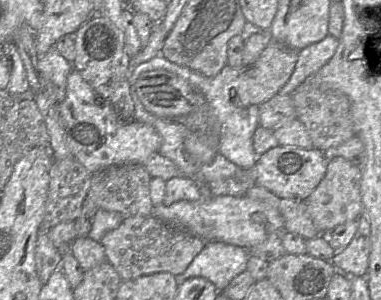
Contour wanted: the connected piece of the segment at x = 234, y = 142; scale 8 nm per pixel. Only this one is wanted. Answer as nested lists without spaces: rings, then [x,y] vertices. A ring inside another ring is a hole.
[[[160,55],[137,66],[130,77],[129,83],[136,83],[138,77],[144,72],[159,69],[175,73],[203,94],[208,102],[211,114],[216,121],[216,128],[219,135],[218,152],[229,161],[238,165],[242,170],[252,171],[259,157],[253,148],[253,136],[255,130],[259,127],[260,105],[244,106],[240,102],[237,90],[241,69],[226,65],[216,76],[206,77],[199,72],[175,64]]]

